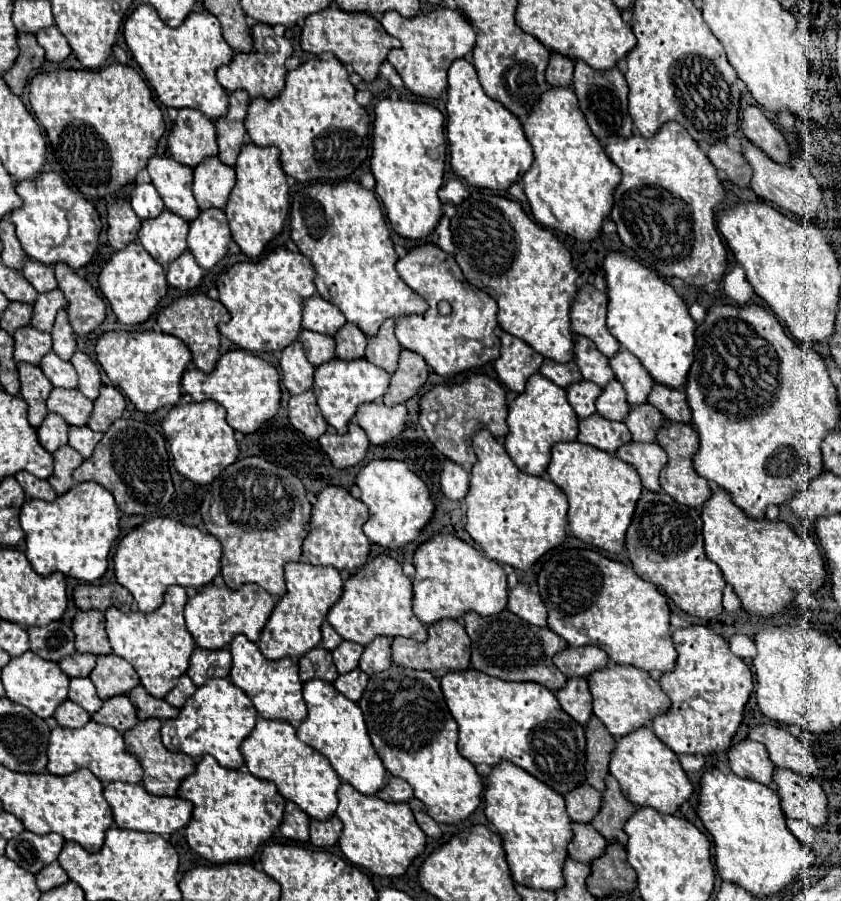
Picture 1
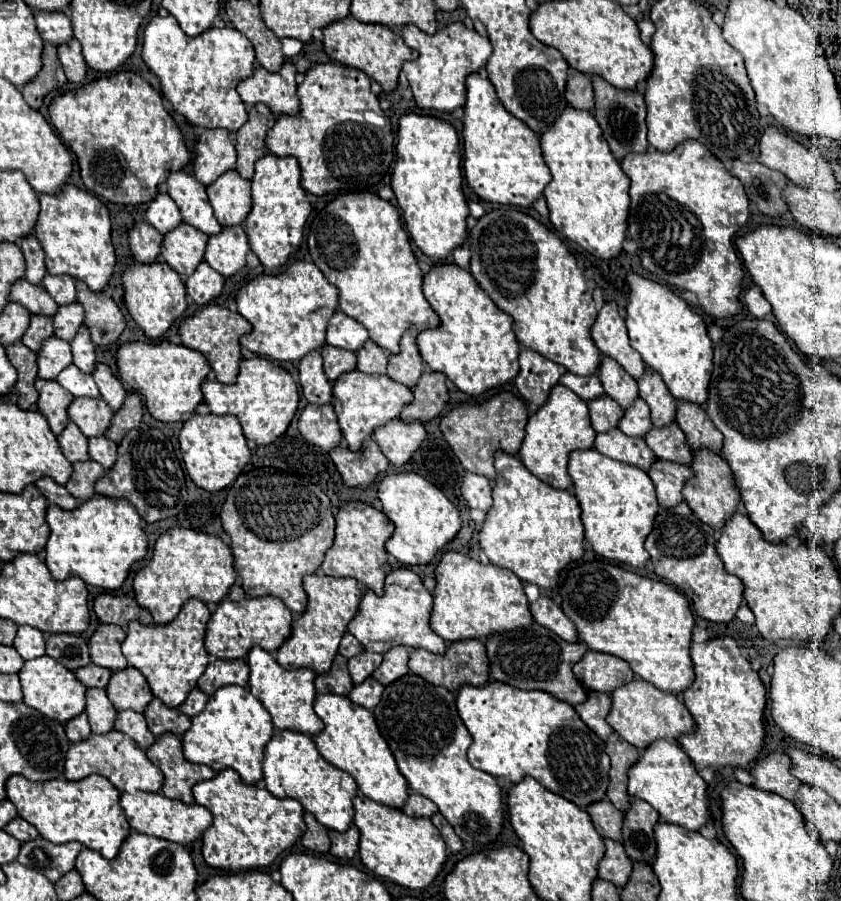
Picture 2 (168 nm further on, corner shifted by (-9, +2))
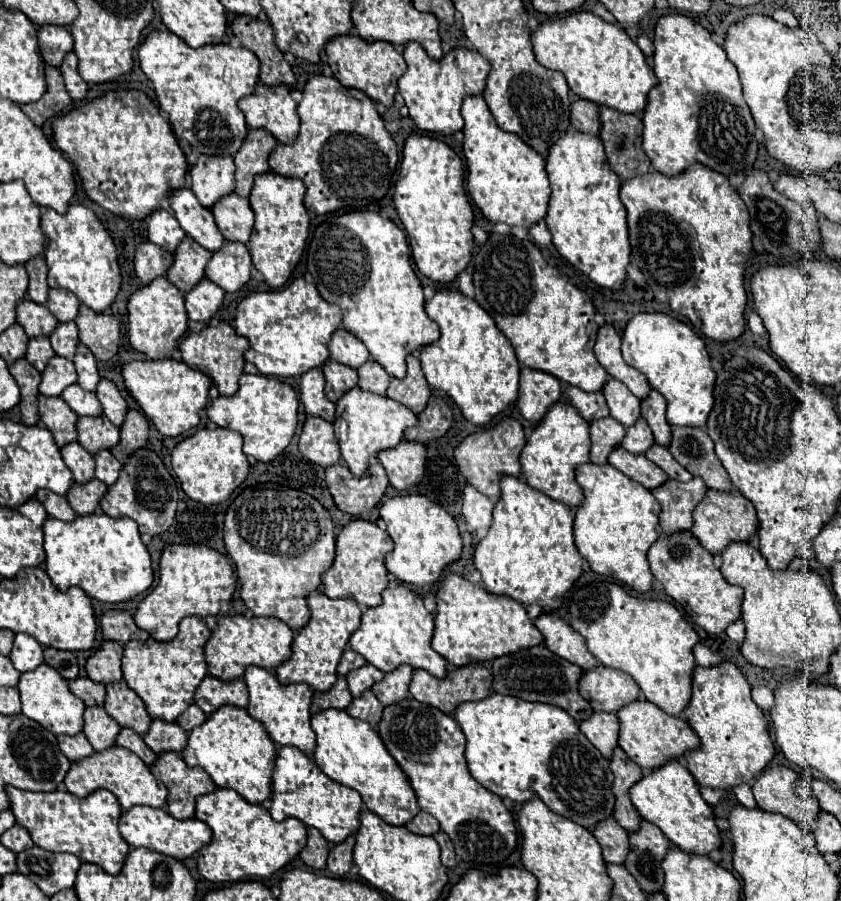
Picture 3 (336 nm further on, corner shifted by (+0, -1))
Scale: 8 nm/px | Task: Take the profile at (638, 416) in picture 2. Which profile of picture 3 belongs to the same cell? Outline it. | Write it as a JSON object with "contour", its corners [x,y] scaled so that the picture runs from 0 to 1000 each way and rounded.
{"contour":[[[761,464],[754,473],[744,475],[747,482],[740,491],[740,497],[751,502],[751,504],[766,504],[771,499],[771,495],[778,493],[778,486],[775,486],[775,477],[773,473],[766,468],[766,464]]]}

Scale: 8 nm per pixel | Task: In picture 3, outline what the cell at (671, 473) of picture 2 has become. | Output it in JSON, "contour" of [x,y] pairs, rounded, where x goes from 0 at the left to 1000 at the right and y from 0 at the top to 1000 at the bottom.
{"contour":[[[823,531],[818,537],[804,535],[804,533],[794,533],[787,539],[778,542],[775,548],[782,553],[782,557],[787,562],[787,568],[785,568],[785,586],[787,586],[787,590],[801,593],[801,590],[823,586],[823,579],[825,579],[823,568],[832,559],[832,555],[839,550],[839,537],[832,531]]]}

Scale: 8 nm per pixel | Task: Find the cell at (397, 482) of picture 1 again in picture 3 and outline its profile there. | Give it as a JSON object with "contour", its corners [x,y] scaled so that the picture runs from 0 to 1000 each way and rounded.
{"contour":[[[483,548],[461,553],[452,564],[452,573],[461,582],[461,593],[471,604],[459,617],[459,630],[480,648],[497,653],[514,650],[523,644],[528,630],[549,617],[549,597],[540,575],[507,550]]]}

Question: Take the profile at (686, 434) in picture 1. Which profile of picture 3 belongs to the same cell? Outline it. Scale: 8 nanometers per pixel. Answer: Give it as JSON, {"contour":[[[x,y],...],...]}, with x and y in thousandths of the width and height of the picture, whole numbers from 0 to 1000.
{"contour":[[[842,544],[842,550],[830,559],[825,566],[825,584],[823,593],[830,597],[830,602],[847,615],[859,615],[866,604],[870,602],[892,602],[894,595],[901,590],[901,575],[899,566],[892,555],[887,555],[882,548],[870,544],[868,548],[863,546],[849,546]]]}

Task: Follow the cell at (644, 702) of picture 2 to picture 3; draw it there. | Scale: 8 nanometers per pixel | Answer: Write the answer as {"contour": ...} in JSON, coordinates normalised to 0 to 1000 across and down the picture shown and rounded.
{"contour":[[[756,777],[749,784],[742,784],[735,790],[735,797],[737,797],[735,826],[747,837],[747,841],[754,844],[766,857],[785,852],[785,848],[804,844],[813,839],[818,832],[828,832],[832,828],[830,815],[818,806],[816,799],[794,795],[790,788],[785,788],[771,777]]]}

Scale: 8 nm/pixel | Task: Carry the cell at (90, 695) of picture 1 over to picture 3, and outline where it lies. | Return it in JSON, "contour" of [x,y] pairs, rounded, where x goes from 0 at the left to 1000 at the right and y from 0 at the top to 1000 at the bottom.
{"contour":[[[107,784],[100,790],[100,817],[114,835],[121,835],[138,826],[143,812],[140,801],[136,801],[121,784]]]}

